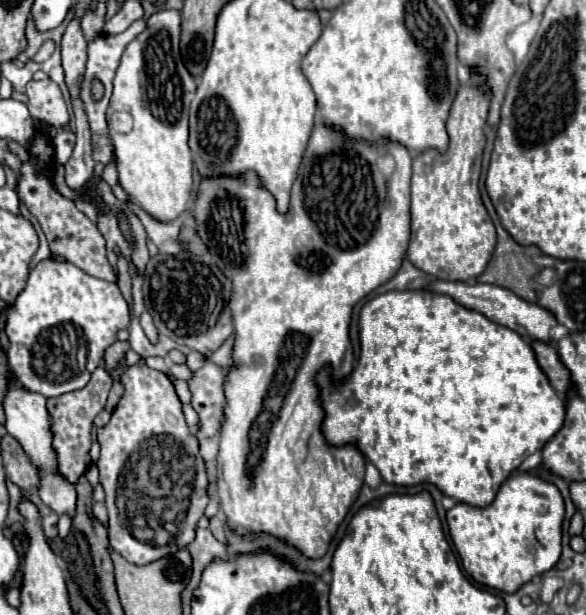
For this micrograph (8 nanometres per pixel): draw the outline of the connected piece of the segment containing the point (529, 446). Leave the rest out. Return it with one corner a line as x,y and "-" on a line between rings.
394,290
394,292
374,296
370,302
366,302
362,306
358,326
360,326
360,358
358,358
356,368
346,378
342,378
338,384
336,384
336,378
332,376
330,366
324,366
314,378
314,382
318,386
318,400
324,410
322,434
330,446
356,444
358,450
364,454
364,458
368,458
380,470
384,482
388,482
388,484
416,486
422,482
430,482
444,496
450,496
450,498
470,504
470,506
484,508
494,500
496,490
510,476
510,472
516,470
526,456
540,450
544,446
544,442
548,442
548,438
552,438
552,434
556,434
560,430
560,426
564,424
564,402
554,394
554,390
552,390
548,378
544,376
544,372
540,370
536,358
532,358
532,348
528,346
528,342
524,342
514,330
488,320
480,312
468,310
468,308
452,302
452,298
448,298
444,294
432,294
428,290
402,290
402,292

